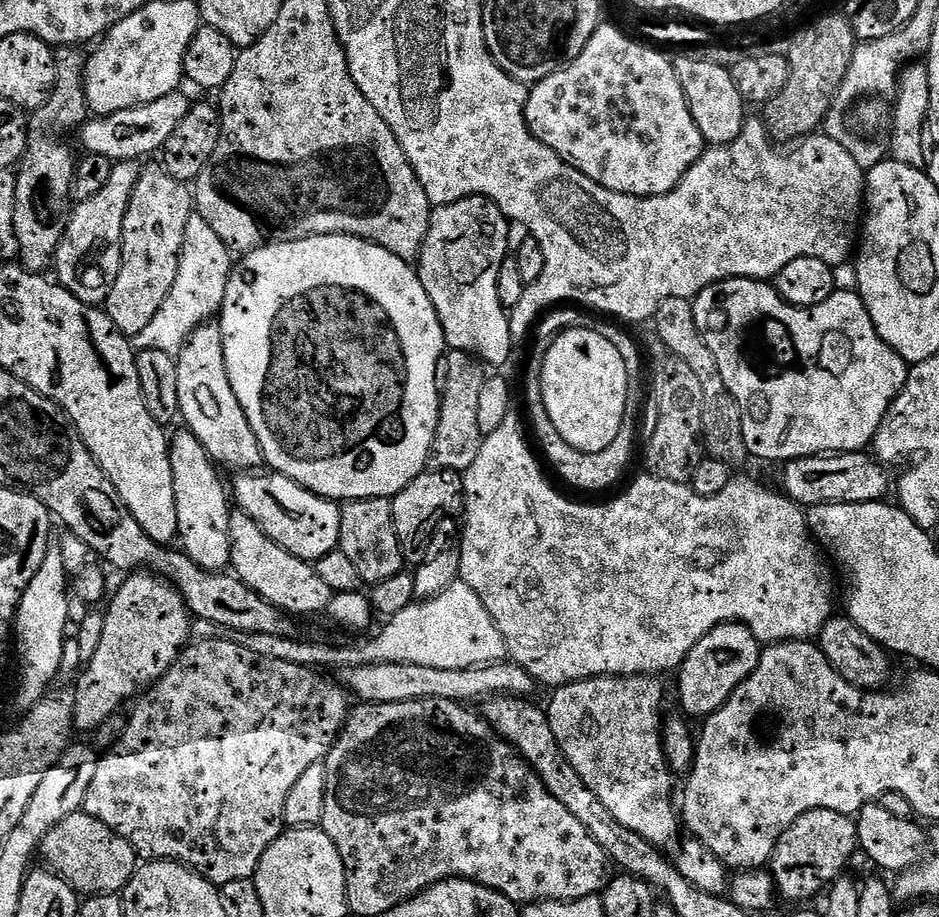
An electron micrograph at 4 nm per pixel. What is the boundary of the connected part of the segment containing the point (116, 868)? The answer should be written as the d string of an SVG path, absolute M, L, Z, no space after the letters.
M87 811L70 814L40 843L39 855L57 876L63 876L80 894L107 896L123 893L124 887L138 867L138 853L130 841L98 822Z

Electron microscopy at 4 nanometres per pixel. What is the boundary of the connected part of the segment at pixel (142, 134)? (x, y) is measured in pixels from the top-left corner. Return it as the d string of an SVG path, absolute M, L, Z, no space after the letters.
M183 91L171 92L166 98L158 98L158 102L143 104L130 110L122 110L118 114L110 114L89 119L79 129L78 137L84 143L84 152L93 156L101 156L113 162L122 160L143 161L143 156L151 152L159 153L164 143L178 130L178 126L188 113L190 100L183 96Z

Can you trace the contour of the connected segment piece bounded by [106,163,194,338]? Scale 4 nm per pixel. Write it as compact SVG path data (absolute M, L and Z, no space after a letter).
M159 163L141 171L122 226L118 278L106 301L108 317L123 336L142 334L162 302L166 302L166 294L170 294L174 278L178 278L186 222L190 222L192 215L194 192L185 181L174 179Z

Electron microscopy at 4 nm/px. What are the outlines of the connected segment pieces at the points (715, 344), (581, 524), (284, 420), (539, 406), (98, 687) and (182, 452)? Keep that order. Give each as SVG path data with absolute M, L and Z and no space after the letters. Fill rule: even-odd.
M722 280L718 284L710 285L695 297L692 304L694 322L698 326L700 336L706 342L710 354L714 354L714 362L718 362L718 374L722 374L722 382L726 382L726 390L736 400L740 408L742 418L742 434L748 447L749 457L760 460L806 460L810 456L823 456L825 454L839 454L842 452L864 452L865 449L875 441L880 427L888 419L892 404L900 392L908 385L910 365L907 360L895 352L889 344L882 342L878 330L874 330L874 322L866 310L864 300L859 291L844 292L837 290L829 300L822 302L817 308L796 308L793 304L787 304L781 296L776 293L771 283L763 280ZM837 352L840 356L848 356L848 364L852 368L860 367L861 376L856 372L843 372L840 368L832 368L832 356ZM872 368L876 371L876 377L871 376Z
M510 414L506 422L502 422L502 426L494 430L494 434L483 437L478 458L474 458L474 462L462 476L464 537L458 543L458 549L460 580L476 591L490 618L504 635L508 656L525 668L537 685L549 684L549 689L555 690L565 684L574 684L577 680L593 680L596 676L656 676L664 674L660 672L675 673L690 654L690 650L694 650L694 646L698 646L698 642L702 642L702 638L720 624L744 624L755 634L761 645L771 646L790 640L811 641L819 637L821 630L833 619L832 580L820 561L821 553L810 535L809 517L804 517L805 509L796 501L788 499L787 495L760 488L756 480L733 478L726 490L716 496L700 496L688 484L643 474L644 476L638 477L629 486L628 492L622 493L609 504L575 504L552 489L551 482L540 469L541 461L526 432L525 436L520 429L519 418L516 414Z
M338 234L311 236L310 238L302 238L301 240L277 240L275 244L263 244L261 248L255 248L253 252L247 253L241 260L244 261L242 261L241 264L239 261L239 263L233 267L232 277L228 279L226 298L224 299L223 308L221 308L218 313L218 323L220 326L220 333L224 339L226 374L230 378L230 386L234 390L234 394L238 398L238 402L242 406L242 410L246 414L246 418L250 422L250 426L254 430L258 442L262 446L262 450L264 451L264 464L267 465L267 467L272 467L269 469L271 469L273 473L290 478L294 482L298 482L303 488L308 488L311 492L316 493L317 496L323 496L325 500L334 500L337 502L383 500L398 495L403 488L410 486L410 482L414 482L414 478L418 478L420 473L429 467L432 454L432 443L436 437L438 418L440 417L442 384L438 379L438 373L441 371L442 361L446 356L442 322L434 310L434 302L430 302L430 294L426 294L426 286L422 286L419 271L417 271L409 261L398 258L394 254L390 254L390 250L386 250L382 246L371 244L370 241L363 240L357 236L339 236Z
M534 362L528 368L528 373L524 376L524 400L528 403L528 416L532 419L532 432L531 435L534 437L536 435L535 443L538 445L540 443L539 451L542 453L544 451L543 459L549 460L552 463L552 468L569 484L572 488L581 488L584 492L600 492L603 488L608 488L611 484L616 484L620 480L620 475L628 468L628 463L632 460L632 447L635 446L636 440L632 437L631 427L626 426L618 434L618 438L610 445L606 450L602 450L598 454L586 454L585 452L579 452L574 450L574 446L570 446L570 442L566 442L562 438L562 434L558 434L558 430L554 430L554 422L550 422L550 414L546 414L546 406L542 402L542 390L540 389L540 364Z
M132 574L111 597L112 605L103 613L102 642L87 661L80 681L74 687L76 704L72 707L75 727L91 733L120 708L139 688L151 689L170 670L189 643L188 605L167 579L156 574Z
M181 430L170 440L170 466L174 474L174 502L178 502L178 537L185 556L208 572L224 572L232 563L230 492L220 481L217 465L192 432Z

